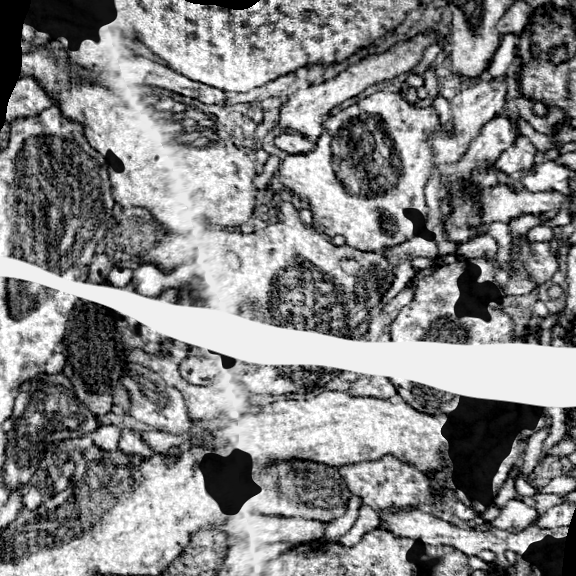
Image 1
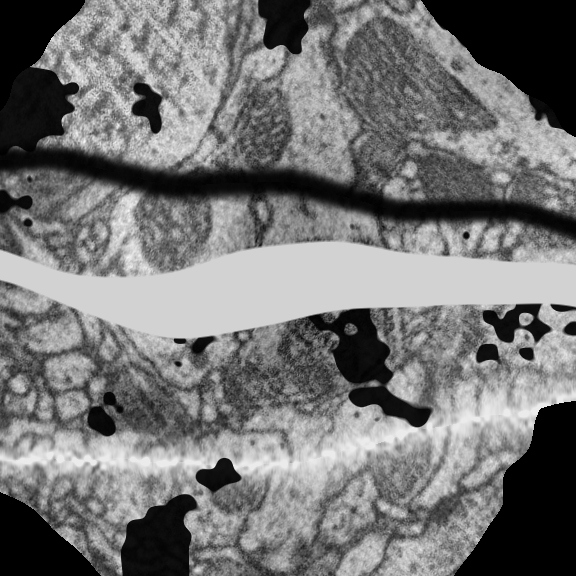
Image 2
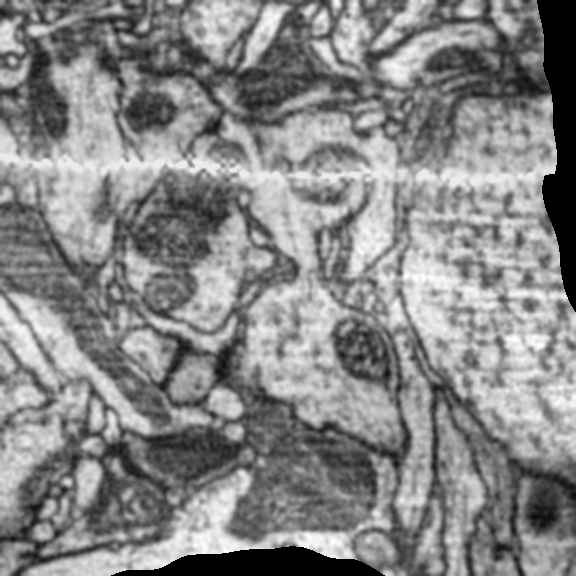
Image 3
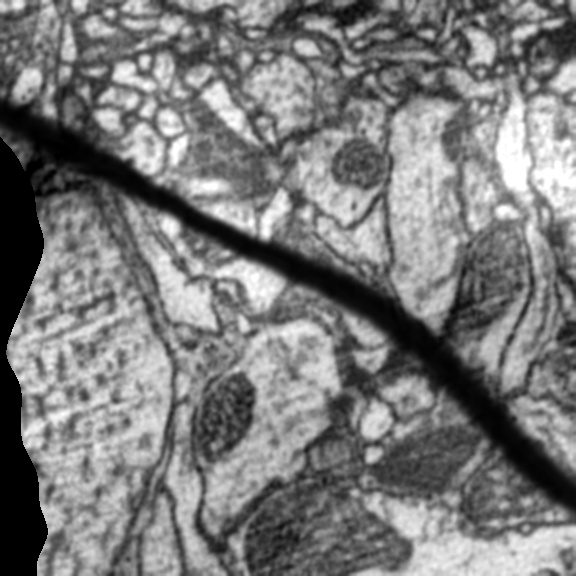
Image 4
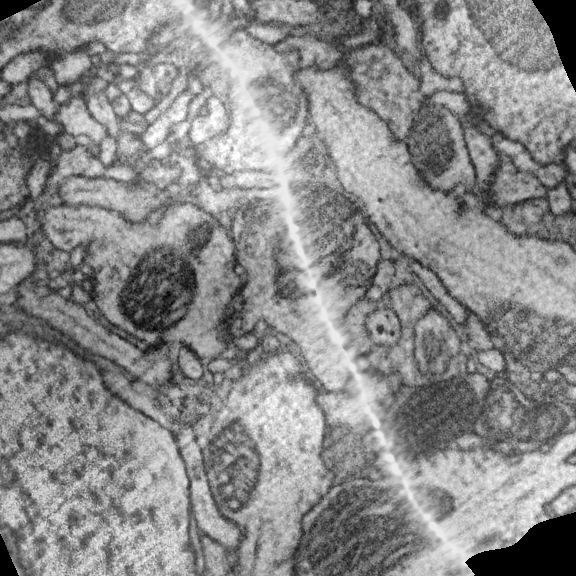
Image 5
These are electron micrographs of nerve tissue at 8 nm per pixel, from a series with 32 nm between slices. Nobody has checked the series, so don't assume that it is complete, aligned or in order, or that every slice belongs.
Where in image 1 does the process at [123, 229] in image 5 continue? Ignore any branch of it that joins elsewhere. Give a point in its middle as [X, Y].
[381, 204]

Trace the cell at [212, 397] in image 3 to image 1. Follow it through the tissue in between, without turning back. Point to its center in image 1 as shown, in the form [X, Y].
[147, 282]

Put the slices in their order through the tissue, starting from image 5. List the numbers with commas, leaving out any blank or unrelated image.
5, 1, 2, 4, 3

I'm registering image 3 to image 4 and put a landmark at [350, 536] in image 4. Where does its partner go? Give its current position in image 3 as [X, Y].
[275, 499]

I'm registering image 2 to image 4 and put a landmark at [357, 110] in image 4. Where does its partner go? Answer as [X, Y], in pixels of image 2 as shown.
[202, 525]

